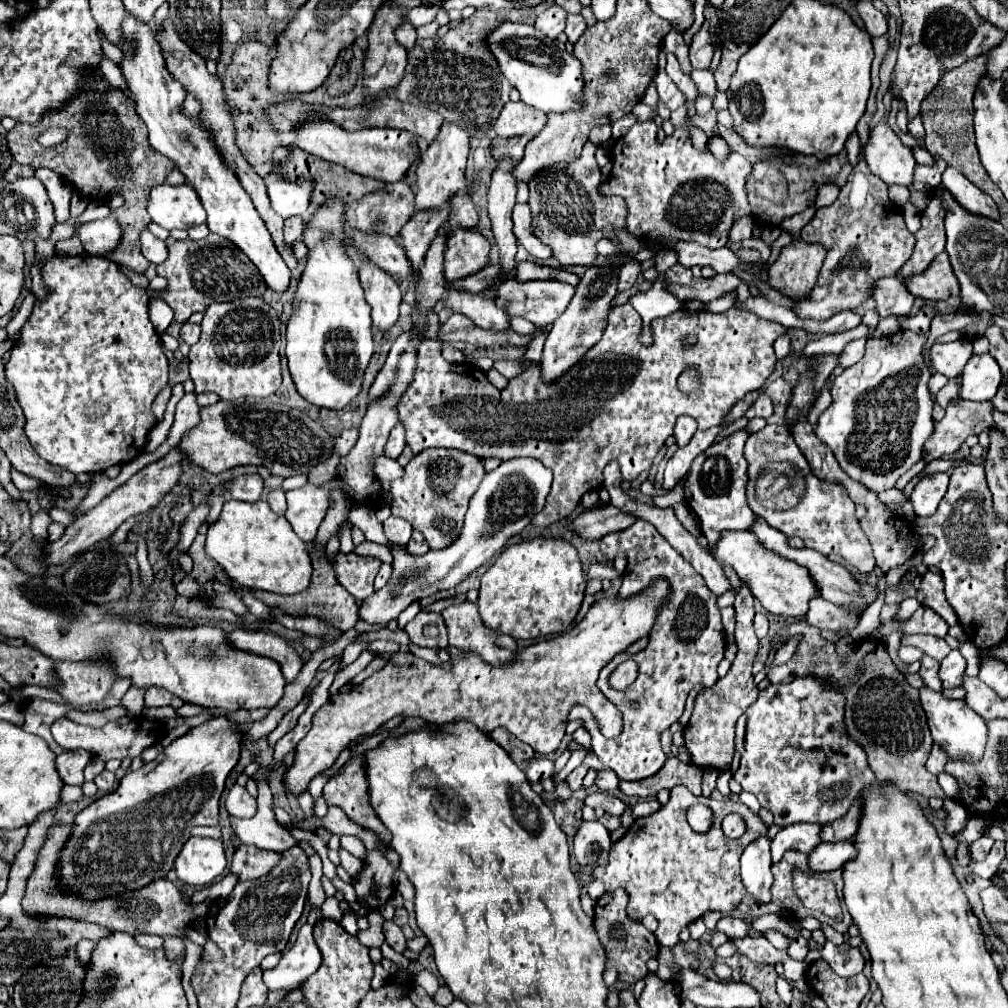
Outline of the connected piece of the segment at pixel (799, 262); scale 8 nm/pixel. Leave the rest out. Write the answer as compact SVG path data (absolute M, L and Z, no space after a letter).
M797 240L785 246L769 268L769 284L789 298L803 298L817 282L825 248Z

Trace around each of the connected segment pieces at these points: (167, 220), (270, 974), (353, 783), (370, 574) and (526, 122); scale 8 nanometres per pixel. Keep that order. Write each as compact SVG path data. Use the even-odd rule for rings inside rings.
M167 182L151 190L149 216L165 230L189 230L205 224L205 208L189 184L171 186Z
M305 922L299 930L299 936L295 944L289 948L289 952L283 954L281 962L263 972L263 982L267 990L295 990L299 984L303 984L321 964L321 952L313 940L313 926Z
M351 758L323 788L325 802L339 806L355 824L377 830L385 842L389 842L389 832L379 822L375 810L369 804L367 782L363 772L363 758Z
M337 552L331 566L337 574L339 584L347 592L351 592L357 602L363 602L375 592L373 580L381 568L381 560L373 556L359 556L355 552L349 552L349 554Z
M507 102L495 120L497 136L511 138L523 134L537 134L545 126L545 114L525 106L525 102Z

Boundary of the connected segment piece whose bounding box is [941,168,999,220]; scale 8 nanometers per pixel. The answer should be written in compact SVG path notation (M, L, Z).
M947 168L941 184L945 190L953 194L953 198L959 202L959 206L963 206L963 210L977 216L999 220L999 210L997 204L991 200L991 196L987 196L977 186L973 186L959 170Z

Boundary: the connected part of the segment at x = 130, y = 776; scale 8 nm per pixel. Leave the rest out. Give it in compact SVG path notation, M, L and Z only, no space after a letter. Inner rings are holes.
M213 716L173 740L161 758L137 772L129 770L115 792L101 796L77 814L73 836L59 858L61 886L97 900L119 884L125 890L137 890L165 878L191 836L189 828L219 826L219 798L239 752L237 724L225 716Z

